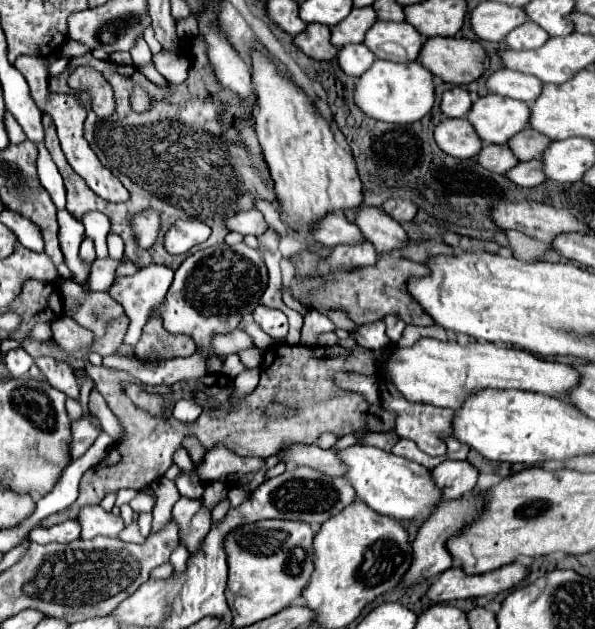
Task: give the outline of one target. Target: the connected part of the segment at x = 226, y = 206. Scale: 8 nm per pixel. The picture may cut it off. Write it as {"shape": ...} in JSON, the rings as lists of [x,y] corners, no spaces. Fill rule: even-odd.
{"shape":[[[201,36],[193,40],[187,48],[187,58],[191,60],[189,78],[175,86],[171,84],[169,90],[157,88],[153,82],[149,82],[143,74],[137,72],[133,66],[121,66],[111,60],[97,60],[91,54],[71,58],[65,72],[53,76],[49,80],[51,92],[75,92],[81,102],[85,102],[87,108],[87,120],[85,120],[85,140],[89,142],[91,150],[99,156],[101,164],[113,172],[121,180],[121,184],[129,190],[131,198],[123,204],[111,204],[101,200],[87,184],[85,180],[73,172],[73,168],[67,164],[65,154],[59,146],[59,138],[55,134],[53,120],[43,114],[43,126],[45,126],[45,146],[51,152],[53,162],[57,164],[65,188],[67,188],[67,210],[81,220],[83,214],[89,210],[103,212],[111,220],[111,232],[119,234],[125,242],[125,256],[129,256],[139,268],[151,266],[151,264],[165,264],[171,270],[177,270],[185,256],[173,256],[163,246],[163,236],[175,224],[175,220],[191,220],[199,218],[205,222],[213,234],[207,240],[207,246],[221,244],[225,234],[229,232],[223,222],[229,216],[233,216],[237,210],[253,208],[253,200],[257,194],[269,202],[273,202],[273,192],[265,190],[265,184],[259,184],[257,174],[253,174],[253,166],[249,166],[249,158],[245,158],[245,150],[241,150],[241,144],[235,136],[227,136],[225,126],[221,122],[223,104],[221,100],[213,98],[211,94],[219,88],[217,80],[213,78],[213,72],[209,70],[209,62],[205,62],[205,42]],[[79,66],[91,66],[97,72],[103,74],[103,78],[111,84],[115,92],[115,112],[109,118],[99,118],[91,108],[91,96],[83,90],[71,90],[67,80],[71,72]],[[133,84],[143,86],[145,92],[151,96],[151,110],[147,112],[133,112],[131,108],[131,94]],[[145,208],[159,210],[161,216],[161,232],[158,240],[151,250],[141,250],[133,242],[133,236],[129,234],[129,218]]]}

